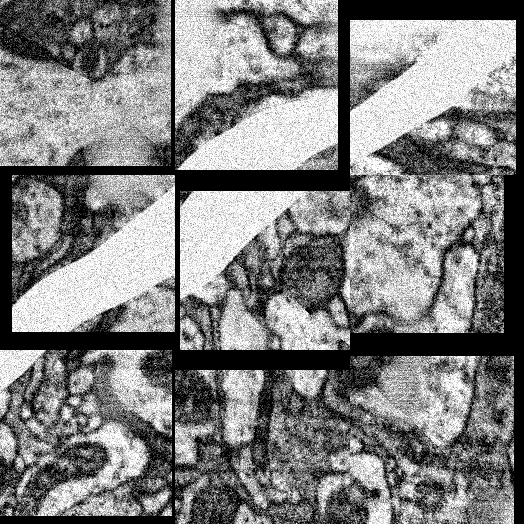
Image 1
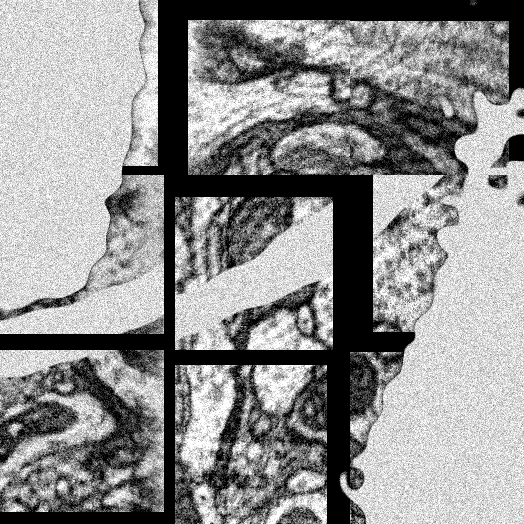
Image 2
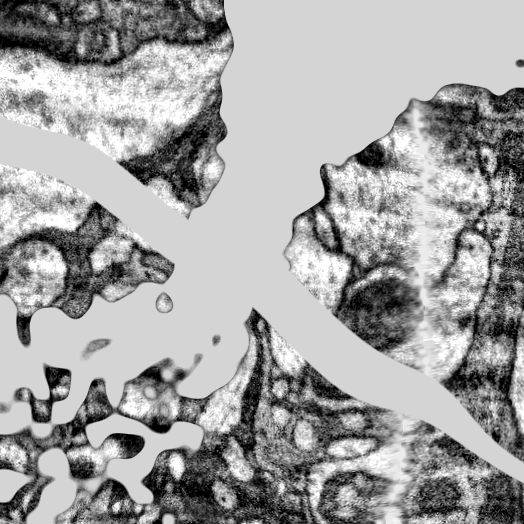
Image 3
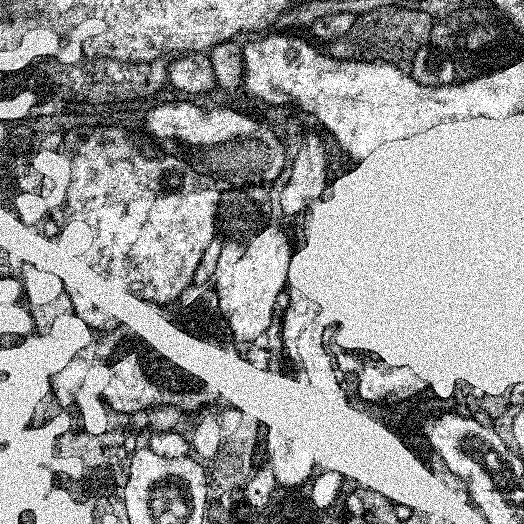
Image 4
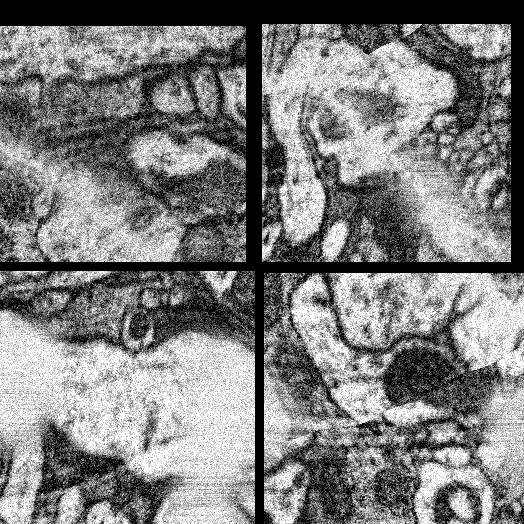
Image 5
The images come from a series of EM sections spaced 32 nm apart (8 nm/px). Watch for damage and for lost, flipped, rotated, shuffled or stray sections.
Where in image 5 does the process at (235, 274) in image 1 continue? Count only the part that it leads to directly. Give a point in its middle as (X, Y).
(241, 257)

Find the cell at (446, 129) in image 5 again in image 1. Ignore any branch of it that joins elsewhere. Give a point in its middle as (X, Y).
(80, 381)

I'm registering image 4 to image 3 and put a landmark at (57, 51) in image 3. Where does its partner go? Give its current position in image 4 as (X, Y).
(468, 77)

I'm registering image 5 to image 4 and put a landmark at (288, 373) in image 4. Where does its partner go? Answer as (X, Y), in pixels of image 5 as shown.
(273, 162)

